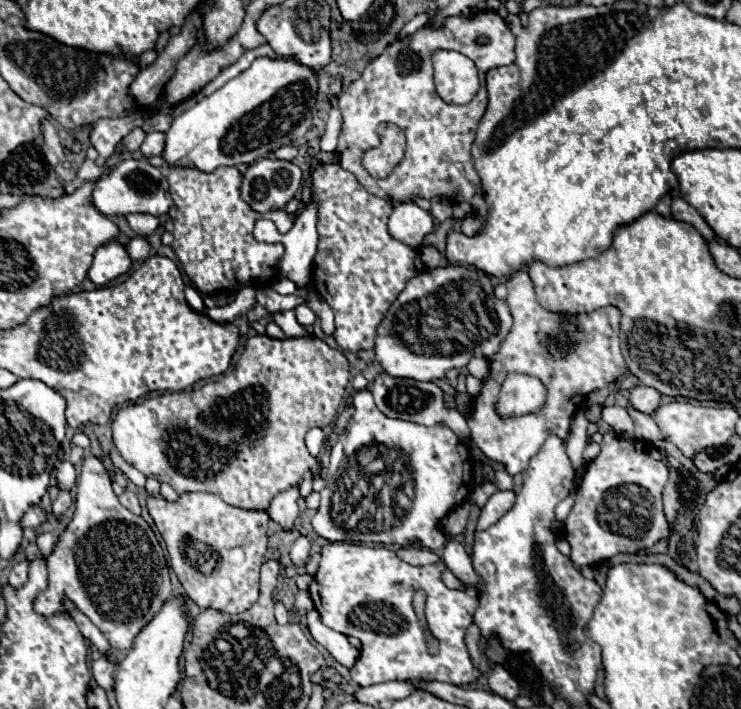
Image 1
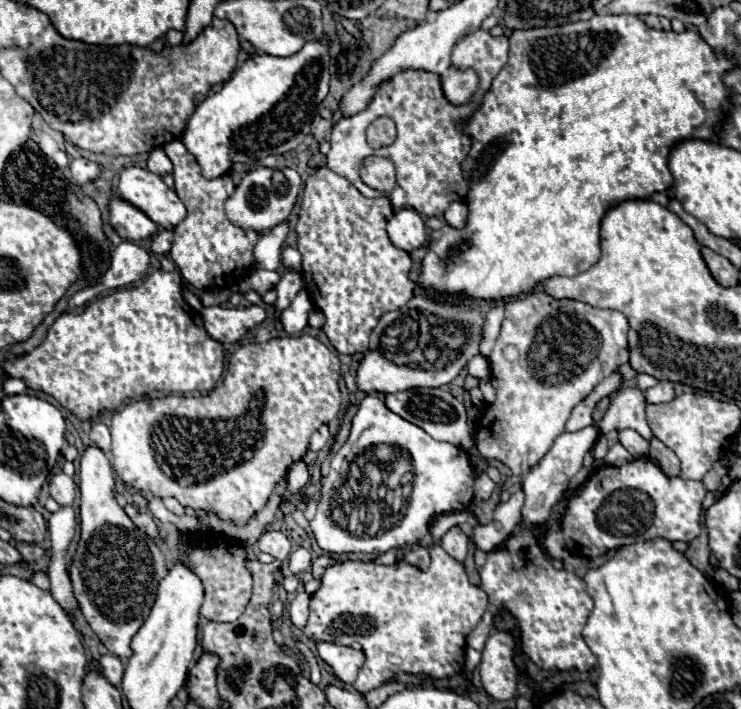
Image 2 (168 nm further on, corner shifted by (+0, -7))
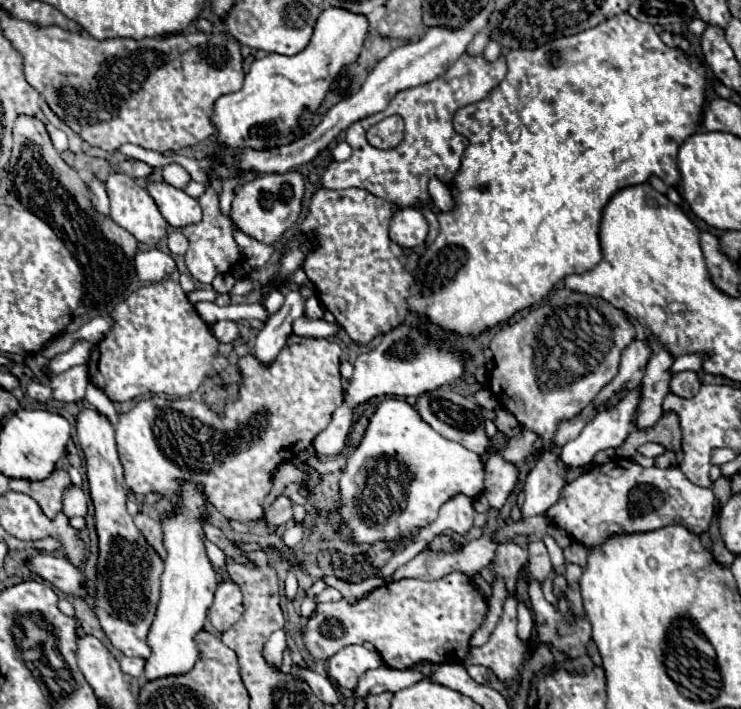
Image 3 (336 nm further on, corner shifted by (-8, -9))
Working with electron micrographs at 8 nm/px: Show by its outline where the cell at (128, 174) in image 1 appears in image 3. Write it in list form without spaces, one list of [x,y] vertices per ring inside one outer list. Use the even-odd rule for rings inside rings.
[[[150,183],[148,193],[172,227],[186,227],[202,219],[198,201],[186,195],[182,189],[176,189],[168,183]]]

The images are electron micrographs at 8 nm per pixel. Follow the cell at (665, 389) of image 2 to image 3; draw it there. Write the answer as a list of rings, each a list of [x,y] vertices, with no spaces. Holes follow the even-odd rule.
[[[682,371],[682,373],[676,373],[672,383],[670,383],[670,389],[672,393],[680,395],[680,397],[692,397],[698,393],[700,389],[700,379],[698,379],[698,373],[694,371]]]

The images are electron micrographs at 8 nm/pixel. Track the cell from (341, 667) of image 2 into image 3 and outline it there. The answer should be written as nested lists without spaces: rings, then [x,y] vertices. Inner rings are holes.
[[[348,645],[328,659],[328,675],[334,677],[338,685],[346,689],[354,689],[360,675],[364,675],[368,669],[378,667],[380,667],[378,653],[372,653],[362,645]]]

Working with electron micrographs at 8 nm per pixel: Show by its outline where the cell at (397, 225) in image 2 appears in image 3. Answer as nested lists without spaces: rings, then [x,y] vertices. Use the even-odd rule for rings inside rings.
[[[416,207],[398,209],[390,221],[390,237],[400,247],[422,247],[428,235],[428,223]]]

